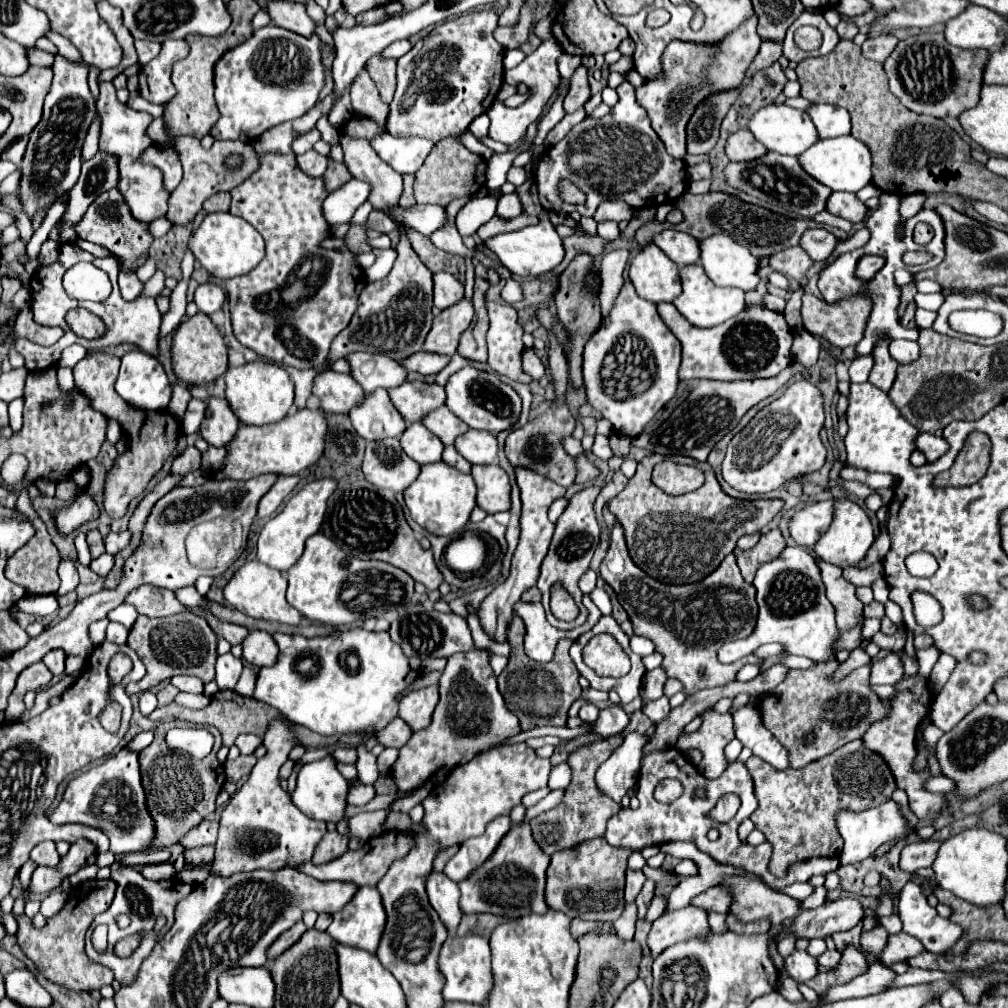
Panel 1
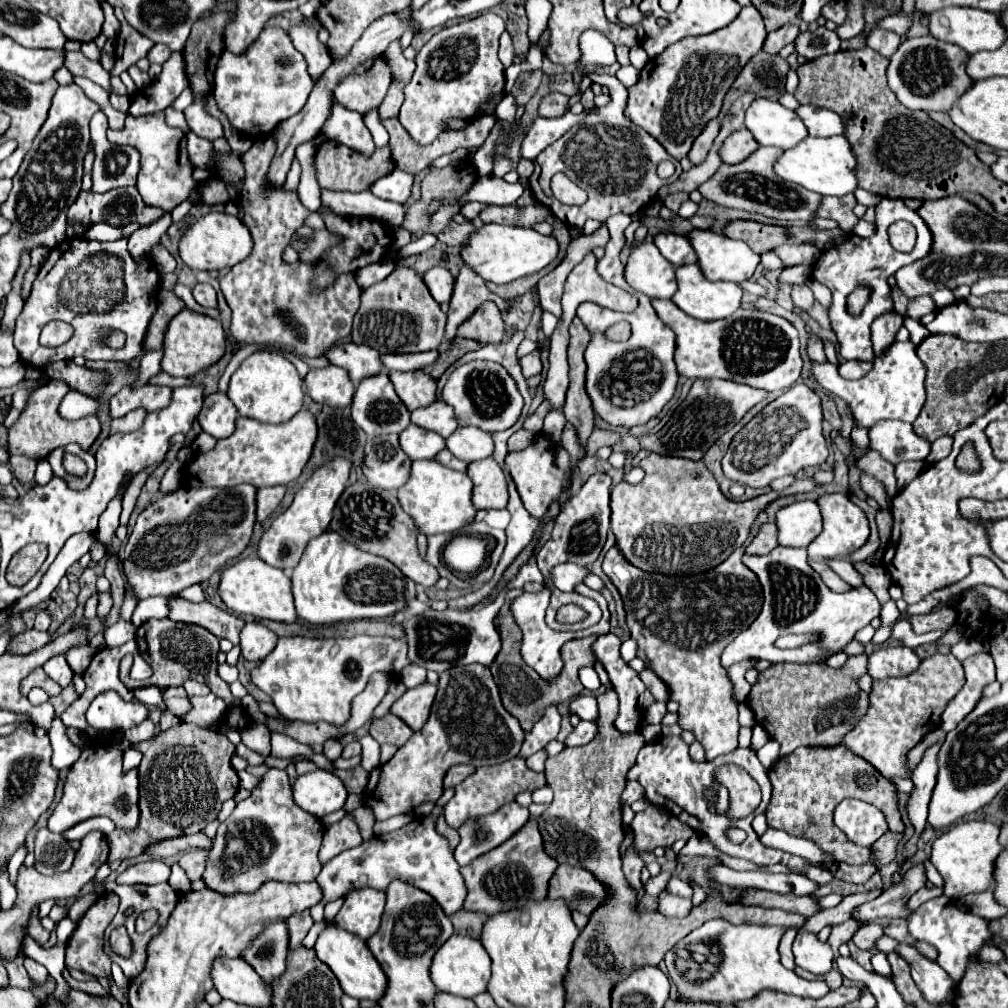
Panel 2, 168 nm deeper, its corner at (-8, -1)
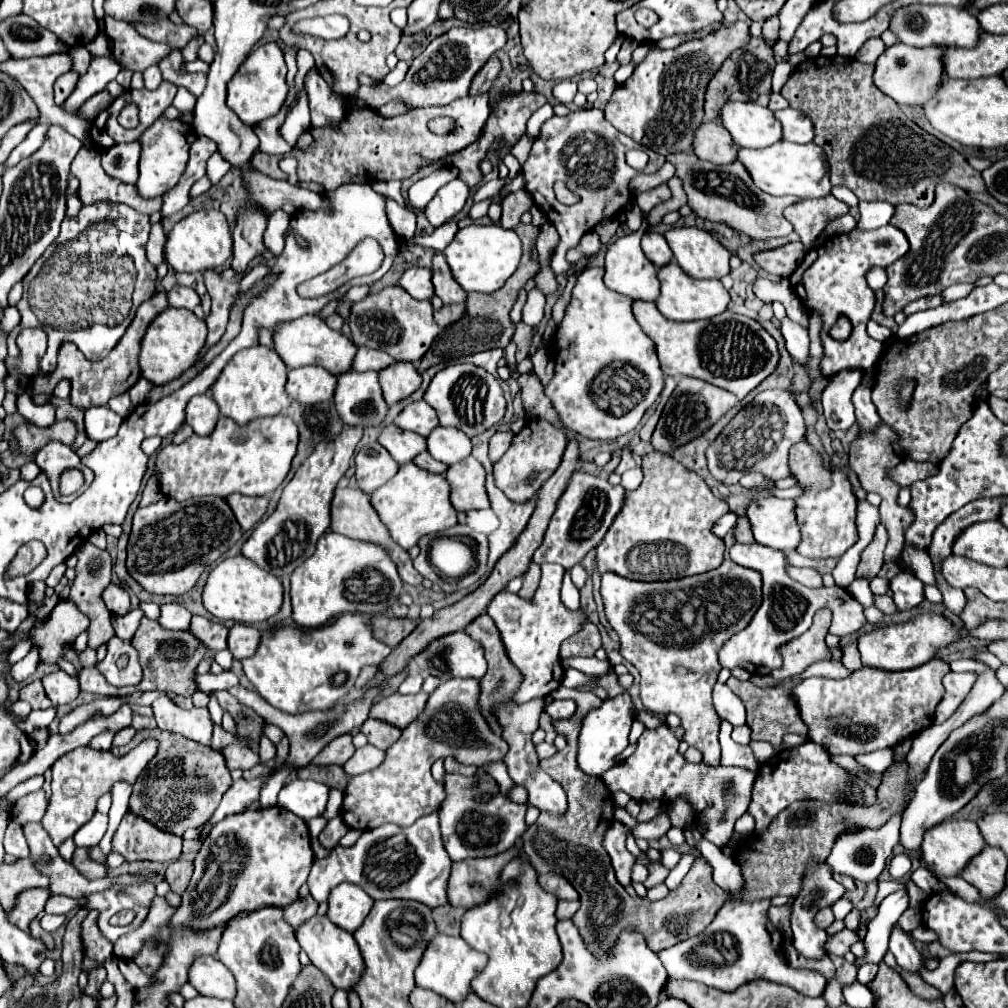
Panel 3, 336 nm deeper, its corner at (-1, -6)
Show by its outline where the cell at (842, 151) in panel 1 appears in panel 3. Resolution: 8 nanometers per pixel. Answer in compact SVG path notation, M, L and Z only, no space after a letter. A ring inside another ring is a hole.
M777 142L775 146L761 148L761 150L751 150L751 148L741 148L739 150L739 160L745 164L749 170L753 182L773 194L773 196L799 196L799 198L825 198L831 194L831 182L829 182L829 164L827 156L821 146L815 142L809 144L795 144L795 142Z

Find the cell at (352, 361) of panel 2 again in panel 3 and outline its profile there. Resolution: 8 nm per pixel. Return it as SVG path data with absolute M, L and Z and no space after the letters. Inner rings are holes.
M301 316L301 318L293 320L293 322L285 322L285 324L277 326L277 330L273 334L273 340L275 340L277 354L283 358L283 362L289 368L323 366L325 370L329 370L335 376L339 376L339 374L353 368L353 360L355 360L353 342L345 334L341 334L337 330L331 330L317 316Z

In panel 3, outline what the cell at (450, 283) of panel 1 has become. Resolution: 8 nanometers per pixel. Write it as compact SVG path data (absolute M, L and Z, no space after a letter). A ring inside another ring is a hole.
M409 268L401 276L399 284L415 298L415 300L431 300L435 296L433 282L431 282L431 270L429 268Z

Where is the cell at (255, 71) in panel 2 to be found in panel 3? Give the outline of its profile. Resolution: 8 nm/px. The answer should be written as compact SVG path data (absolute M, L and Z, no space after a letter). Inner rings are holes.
M267 42L259 48L255 48L247 60L241 64L237 74L231 78L227 86L227 106L241 118L243 124L255 126L275 114L283 108L289 84L287 84L287 66L283 60L283 50L277 46L277 42Z

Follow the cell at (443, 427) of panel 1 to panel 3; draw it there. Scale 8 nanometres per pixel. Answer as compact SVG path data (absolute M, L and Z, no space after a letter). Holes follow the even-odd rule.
M421 400L405 406L405 410L395 418L395 424L401 430L411 430L427 438L439 426L439 420L437 420L437 412L425 400Z

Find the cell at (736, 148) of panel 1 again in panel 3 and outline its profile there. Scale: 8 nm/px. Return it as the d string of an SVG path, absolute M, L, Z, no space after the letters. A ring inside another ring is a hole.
M707 122L697 128L693 152L715 166L725 166L737 160L739 148L733 144L731 134L719 122Z

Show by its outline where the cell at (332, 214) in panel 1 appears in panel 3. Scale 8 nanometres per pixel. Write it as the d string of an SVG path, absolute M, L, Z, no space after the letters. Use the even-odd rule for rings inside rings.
M385 198L385 210L387 210L387 218L389 218L393 230L397 232L397 236L401 236L403 240L411 238L415 232L415 214L407 208L401 208L391 198Z

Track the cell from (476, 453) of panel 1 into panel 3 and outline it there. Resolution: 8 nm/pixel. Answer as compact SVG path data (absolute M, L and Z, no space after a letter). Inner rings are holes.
M439 426L437 430L433 430L433 434L429 434L427 450L439 462L457 464L471 456L473 444L467 434L461 434L461 430Z

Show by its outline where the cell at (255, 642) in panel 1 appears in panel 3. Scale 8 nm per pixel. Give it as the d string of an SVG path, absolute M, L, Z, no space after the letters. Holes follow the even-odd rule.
M235 624L229 630L229 650L235 660L251 658L261 642L261 632L255 626L247 624Z

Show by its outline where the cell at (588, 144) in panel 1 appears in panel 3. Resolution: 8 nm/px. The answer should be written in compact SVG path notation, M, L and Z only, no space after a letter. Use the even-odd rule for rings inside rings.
M587 108L587 110L575 110L563 118L553 116L547 120L541 128L539 138L535 140L531 148L531 156L523 164L523 176L527 180L525 190L531 194L533 202L547 212L547 218L551 224L555 224L561 242L551 258L551 266L555 274L569 274L573 270L573 262L567 260L569 248L575 248L583 234L593 230L601 220L605 218L617 218L621 212L625 212L627 202L631 200L629 182L637 176L637 170L633 170L625 162L625 152L629 148L641 148L649 154L649 164L645 168L647 174L655 174L665 158L661 158L651 148L639 146L637 142L623 136L619 130L615 130L607 120L603 110L599 108ZM557 180L563 180L571 192L579 196L577 204L561 204L553 192L553 184Z

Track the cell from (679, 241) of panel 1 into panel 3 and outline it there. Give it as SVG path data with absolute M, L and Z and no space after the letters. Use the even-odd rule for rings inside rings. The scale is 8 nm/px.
M645 232L643 238L641 238L641 246L643 246L643 252L645 256L657 266L665 266L673 260L673 252L669 250L669 244L665 242L665 236L663 234L657 234L657 232Z

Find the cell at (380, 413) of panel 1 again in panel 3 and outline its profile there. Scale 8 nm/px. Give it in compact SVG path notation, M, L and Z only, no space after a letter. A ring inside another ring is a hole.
M349 370L337 378L339 384L333 400L341 420L353 428L381 428L389 406L381 392L379 374Z

